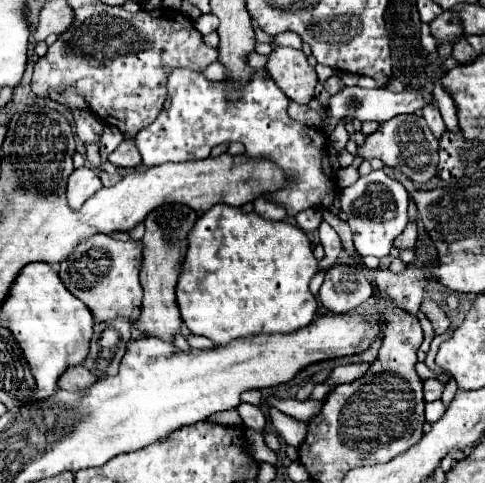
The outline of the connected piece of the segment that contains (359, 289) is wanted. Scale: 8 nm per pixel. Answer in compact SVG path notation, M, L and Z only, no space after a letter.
M337 264L325 274L325 282L319 290L319 300L329 312L345 314L369 300L371 294L371 282L365 278L361 268Z

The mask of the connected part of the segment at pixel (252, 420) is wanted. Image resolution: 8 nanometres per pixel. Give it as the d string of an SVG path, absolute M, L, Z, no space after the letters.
M243 402L237 408L237 412L239 412L239 416L241 416L241 420L247 428L253 428L253 430L259 430L259 432L265 428L265 416L257 406L251 406L251 404Z

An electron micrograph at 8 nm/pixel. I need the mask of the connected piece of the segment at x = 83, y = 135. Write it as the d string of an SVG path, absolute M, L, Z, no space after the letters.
M71 108L71 114L73 114L73 120L75 120L75 134L83 142L99 142L105 124L99 122L97 116L91 110Z

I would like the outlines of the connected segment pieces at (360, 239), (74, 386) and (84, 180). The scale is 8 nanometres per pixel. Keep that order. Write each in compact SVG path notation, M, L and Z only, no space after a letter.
M373 170L367 176L361 176L353 186L341 190L341 210L347 214L347 222L353 230L355 250L361 256L377 256L387 258L393 240L405 230L409 194L401 182L389 178L383 170Z
M71 366L59 376L59 388L61 390L85 390L89 388L97 378L85 370L83 366Z
M87 166L77 168L67 180L67 204L71 206L71 210L79 210L83 202L101 188L103 184L97 176L97 170Z

